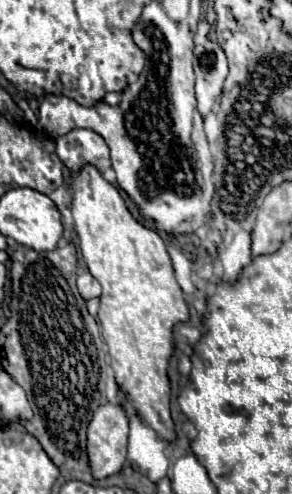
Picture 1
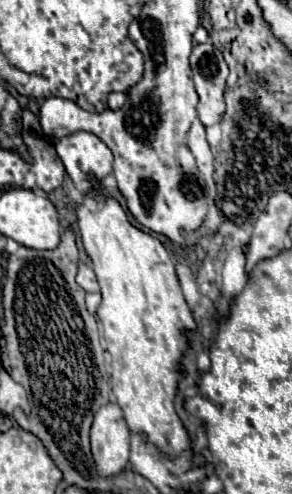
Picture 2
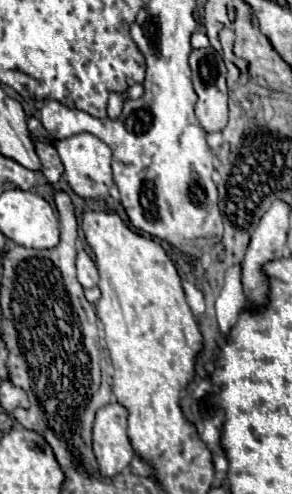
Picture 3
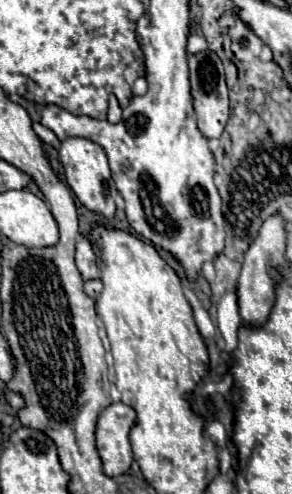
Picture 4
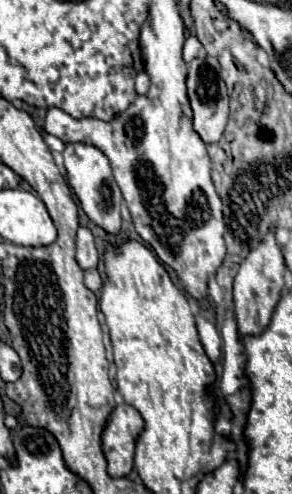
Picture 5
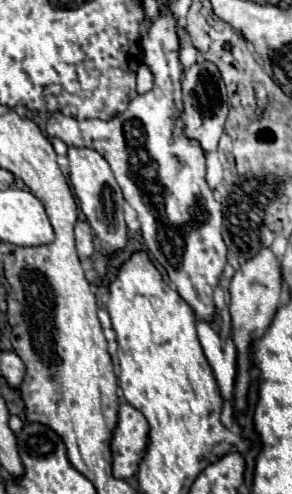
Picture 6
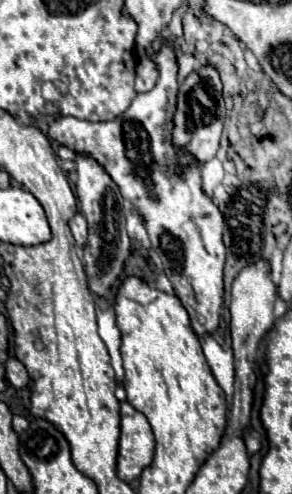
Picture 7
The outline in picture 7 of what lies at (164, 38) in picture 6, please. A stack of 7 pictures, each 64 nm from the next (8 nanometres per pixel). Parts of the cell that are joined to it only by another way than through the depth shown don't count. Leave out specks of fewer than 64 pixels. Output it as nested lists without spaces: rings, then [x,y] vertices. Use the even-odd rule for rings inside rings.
[[[150,48],[150,56],[160,68],[160,80],[150,92],[138,94],[124,116],[108,122],[88,122],[72,116],[60,116],[50,124],[48,138],[74,150],[76,154],[94,158],[140,212],[152,250],[162,260],[164,272],[174,286],[174,294],[190,316],[192,330],[202,338],[218,330],[220,310],[224,306],[224,220],[216,204],[202,192],[200,166],[192,166],[180,176],[176,174],[178,152],[172,148],[170,140],[172,112],[176,110],[178,94],[178,64],[172,48]]]

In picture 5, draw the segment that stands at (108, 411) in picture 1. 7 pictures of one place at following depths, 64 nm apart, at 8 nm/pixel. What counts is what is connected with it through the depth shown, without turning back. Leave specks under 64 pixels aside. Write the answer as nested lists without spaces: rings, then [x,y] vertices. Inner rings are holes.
[[[118,404],[102,434],[102,448],[112,478],[128,476],[134,468],[136,440],[144,430],[144,420],[130,404]]]

